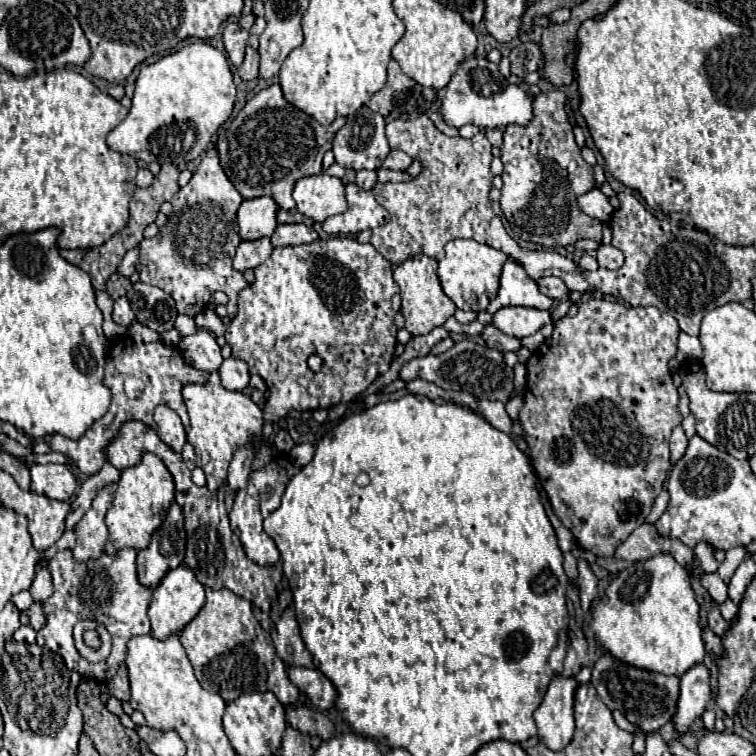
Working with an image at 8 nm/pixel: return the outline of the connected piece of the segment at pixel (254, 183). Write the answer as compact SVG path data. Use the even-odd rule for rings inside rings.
M274 82L260 90L252 100L246 102L246 106L238 112L238 116L232 120L232 124L224 130L224 140L218 138L216 150L220 154L220 166L234 184L234 188L244 198L258 198L258 196L270 196L276 200L276 204L282 210L296 208L296 202L292 198L292 188L296 180L312 174L322 172L322 156L332 148L332 140L328 138L326 126L320 126L312 116L304 114L302 110L288 104L282 96L280 84Z

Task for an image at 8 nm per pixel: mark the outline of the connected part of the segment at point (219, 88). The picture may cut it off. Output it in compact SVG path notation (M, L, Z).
M196 40L154 64L142 66L130 112L126 120L108 134L106 144L110 150L146 164L170 162L184 168L206 150L210 138L230 118L234 100L236 86L228 60L208 42Z

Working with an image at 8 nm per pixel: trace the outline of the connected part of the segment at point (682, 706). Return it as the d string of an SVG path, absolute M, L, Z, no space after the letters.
M704 664L692 666L682 678L680 678L680 698L676 716L672 718L674 730L684 734L692 726L692 720L696 716L702 716L708 700L712 696L710 690L710 674Z

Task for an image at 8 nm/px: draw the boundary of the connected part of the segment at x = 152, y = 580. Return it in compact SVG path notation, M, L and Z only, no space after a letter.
M174 502L162 526L154 532L150 546L138 552L136 572L140 584L146 588L156 588L156 584L164 578L164 572L178 568L182 564L184 548L186 548L184 516L182 508Z

